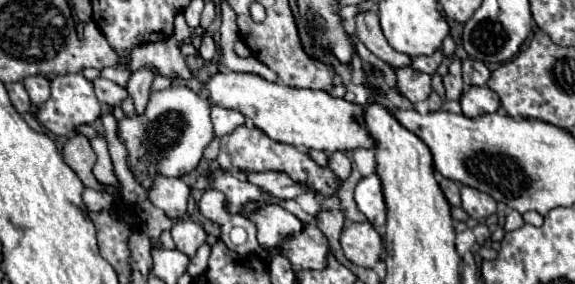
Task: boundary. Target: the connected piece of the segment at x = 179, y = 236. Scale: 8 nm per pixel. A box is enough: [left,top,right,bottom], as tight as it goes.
[172,221,206,257]

